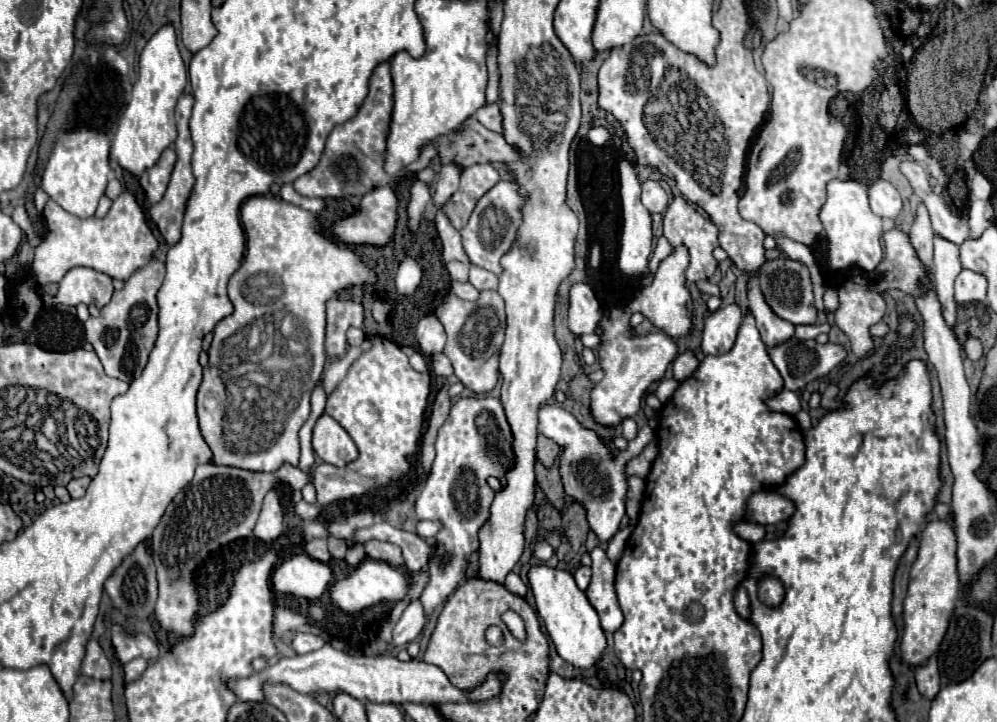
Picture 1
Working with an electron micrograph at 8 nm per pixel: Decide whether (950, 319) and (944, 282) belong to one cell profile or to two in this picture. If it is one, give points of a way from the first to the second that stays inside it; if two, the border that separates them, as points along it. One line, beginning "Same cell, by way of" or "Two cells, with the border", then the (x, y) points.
Same cell, by way of (948, 301)

